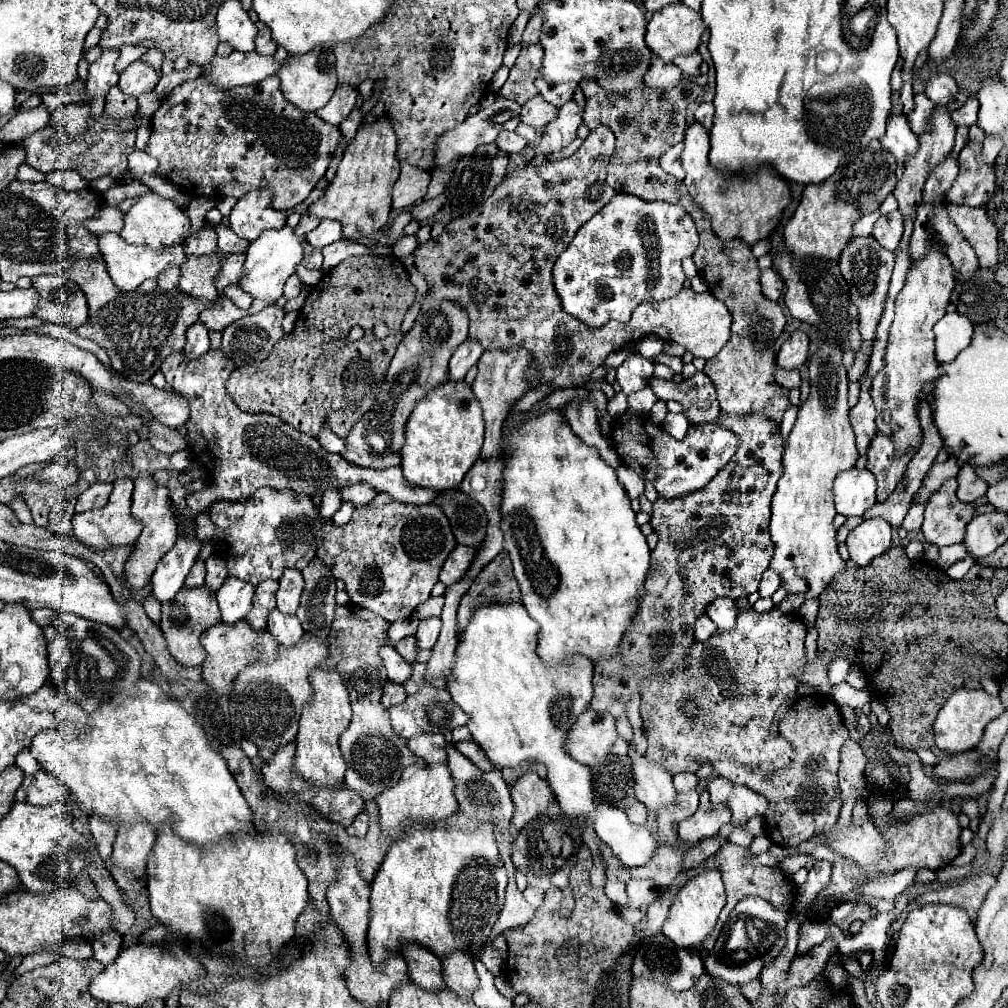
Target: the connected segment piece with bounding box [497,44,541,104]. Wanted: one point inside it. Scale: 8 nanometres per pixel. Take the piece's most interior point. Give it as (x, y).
(520, 86)

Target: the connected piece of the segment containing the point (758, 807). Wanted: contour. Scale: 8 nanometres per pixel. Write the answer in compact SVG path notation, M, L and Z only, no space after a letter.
M737 784L737 786L733 786L733 792L729 796L727 806L733 812L733 824L735 826L743 826L749 818L765 814L767 800L761 794Z

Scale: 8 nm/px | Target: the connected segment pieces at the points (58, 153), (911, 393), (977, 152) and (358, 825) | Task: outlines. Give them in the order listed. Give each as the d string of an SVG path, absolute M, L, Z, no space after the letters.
M103 112L99 118L89 116L87 130L83 134L63 142L59 130L47 124L45 128L29 134L23 140L25 150L27 150L27 164L43 174L53 172L53 170L75 170L87 182L99 176L117 178L127 170L127 154L135 148L135 128L137 128L135 118L117 120Z
M931 240L927 254L913 262L907 272L903 290L895 298L895 320L889 330L889 346L885 354L885 368L875 376L871 386L871 398L877 408L877 428L893 438L897 450L909 450L909 446L921 446L923 432L917 418L917 394L923 384L937 380L945 372L935 360L935 336L933 326L945 316L945 308L955 288L953 266L949 258Z
M973 140L965 144L959 154L959 176L945 192L947 204L983 208L995 194L994 167L982 167L982 146Z
M361 812L361 814L355 818L355 822L347 828L347 832L349 832L351 836L365 836L365 832L367 832L367 822L369 822L367 812Z

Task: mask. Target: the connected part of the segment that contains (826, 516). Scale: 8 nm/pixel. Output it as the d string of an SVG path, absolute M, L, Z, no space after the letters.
M819 340L819 348L809 360L811 392L799 408L797 422L787 436L783 452L783 474L771 504L771 538L775 542L775 556L771 568L781 576L787 594L803 592L805 598L817 598L835 574L845 570L845 562L837 552L835 542L835 506L831 486L837 472L853 468L859 454L849 422L847 404L847 370L841 362L843 350L837 342Z

